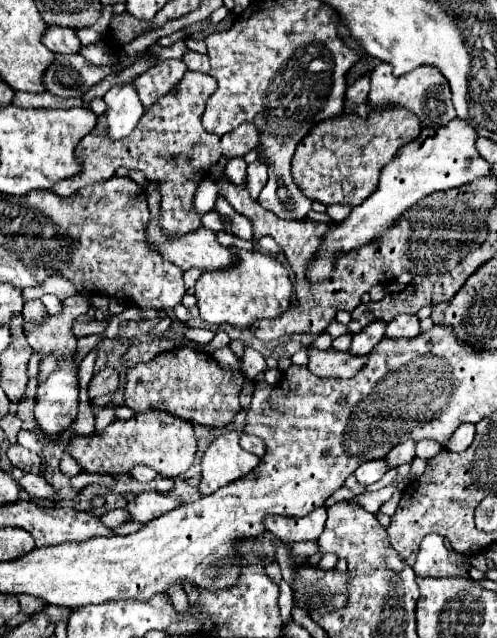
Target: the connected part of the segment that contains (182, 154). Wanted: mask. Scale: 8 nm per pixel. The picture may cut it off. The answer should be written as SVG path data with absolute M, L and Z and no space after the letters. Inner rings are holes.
M188 72L170 94L160 98L150 110L146 110L134 128L134 132L128 138L122 138L118 142L112 142L106 136L100 136L100 126L96 126L86 138L78 144L76 158L82 162L82 174L74 178L64 178L58 186L54 186L54 194L58 196L70 196L78 192L84 186L102 182L110 176L114 176L114 170L118 166L136 168L146 174L148 180L160 184L160 226L168 234L186 234L192 230L198 230L200 216L192 208L194 192L198 184L208 178L210 166L214 166L220 156L236 158L244 156L246 152L254 150L258 144L258 130L252 122L242 122L236 130L216 136L202 128L200 116L204 112L206 100L212 96L212 92L218 88L212 76L202 72Z

